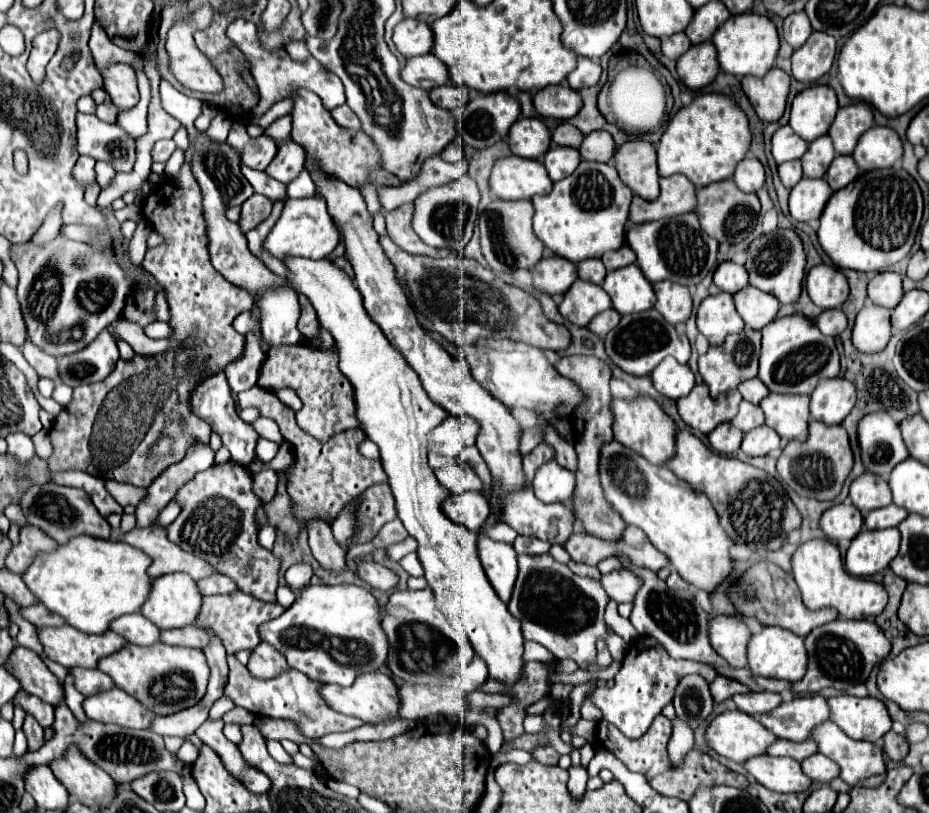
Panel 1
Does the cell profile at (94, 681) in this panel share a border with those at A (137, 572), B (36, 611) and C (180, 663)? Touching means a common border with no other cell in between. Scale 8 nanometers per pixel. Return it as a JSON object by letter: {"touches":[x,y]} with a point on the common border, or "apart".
{"A":"apart","B":"apart","C":{"touches":[106,674]}}

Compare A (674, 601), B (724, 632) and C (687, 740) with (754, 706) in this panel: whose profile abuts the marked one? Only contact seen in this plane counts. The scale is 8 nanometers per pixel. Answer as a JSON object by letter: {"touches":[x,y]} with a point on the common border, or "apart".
{"A":{"touches":[767,691]},"B":"apart","C":"apart"}

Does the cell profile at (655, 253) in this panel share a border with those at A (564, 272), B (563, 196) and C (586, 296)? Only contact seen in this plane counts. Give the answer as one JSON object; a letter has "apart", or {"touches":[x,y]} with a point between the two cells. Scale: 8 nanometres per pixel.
{"A":"apart","B":{"touches":[624,231]},"C":"apart"}

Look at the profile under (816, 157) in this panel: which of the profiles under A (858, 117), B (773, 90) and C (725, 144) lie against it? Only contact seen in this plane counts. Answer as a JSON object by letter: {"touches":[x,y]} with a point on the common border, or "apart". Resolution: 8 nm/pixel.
{"A":{"touches":[832,144]},"B":"apart","C":"apart"}

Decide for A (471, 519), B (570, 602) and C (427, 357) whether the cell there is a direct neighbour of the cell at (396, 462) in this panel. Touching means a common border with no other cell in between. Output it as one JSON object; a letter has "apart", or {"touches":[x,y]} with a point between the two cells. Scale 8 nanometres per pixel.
{"A":{"touches":[452,519]},"B":{"touches":[517,619]},"C":{"touches":[398,351]}}

